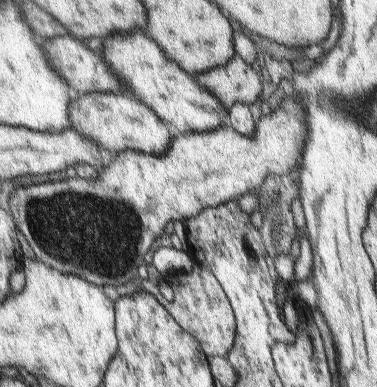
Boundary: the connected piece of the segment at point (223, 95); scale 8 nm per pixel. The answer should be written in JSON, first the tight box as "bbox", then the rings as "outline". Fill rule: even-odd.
{"bbox":[196,54,262,112],"outline":[[[238,54],[223,67],[196,76],[196,80],[220,100],[226,112],[230,112],[234,104],[253,104],[262,94],[261,73],[254,66],[246,64]]]}

